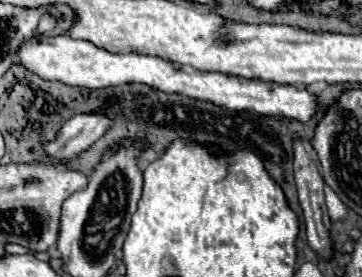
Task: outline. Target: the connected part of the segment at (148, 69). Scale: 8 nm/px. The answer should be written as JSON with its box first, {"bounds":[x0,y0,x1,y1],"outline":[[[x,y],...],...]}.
{"bounds":[18,34,316,122],"outline":[[[68,34],[62,36],[40,36],[32,38],[18,50],[20,64],[38,74],[42,80],[60,80],[70,86],[84,88],[106,88],[122,84],[146,84],[160,92],[176,92],[194,100],[206,100],[216,106],[224,106],[234,112],[254,112],[258,116],[272,118],[292,118],[298,122],[308,122],[316,110],[316,94],[308,92],[304,86],[276,84],[262,80],[240,80],[222,72],[186,72],[174,66],[170,60],[146,54],[114,54],[104,48],[94,46],[88,40],[74,40]]]}

